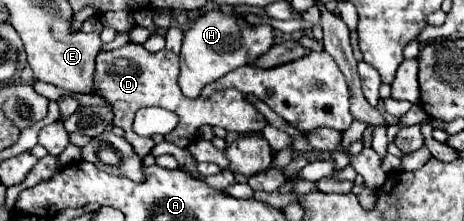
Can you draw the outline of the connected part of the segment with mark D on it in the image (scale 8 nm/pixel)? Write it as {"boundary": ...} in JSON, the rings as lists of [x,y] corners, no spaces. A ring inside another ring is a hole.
{"boundary":[[[127,43],[125,47],[113,49],[113,51],[101,51],[97,55],[97,69],[95,69],[95,83],[101,85],[101,97],[105,97],[113,107],[117,115],[117,125],[123,127],[125,139],[133,141],[133,117],[139,107],[163,107],[173,111],[179,117],[177,127],[165,135],[169,143],[175,143],[177,147],[189,147],[195,139],[195,131],[201,125],[219,125],[227,131],[237,133],[249,133],[249,131],[261,131],[265,127],[265,117],[245,101],[245,95],[241,91],[221,91],[211,99],[189,99],[179,89],[179,55],[173,51],[157,51],[149,53],[143,45]]]}

